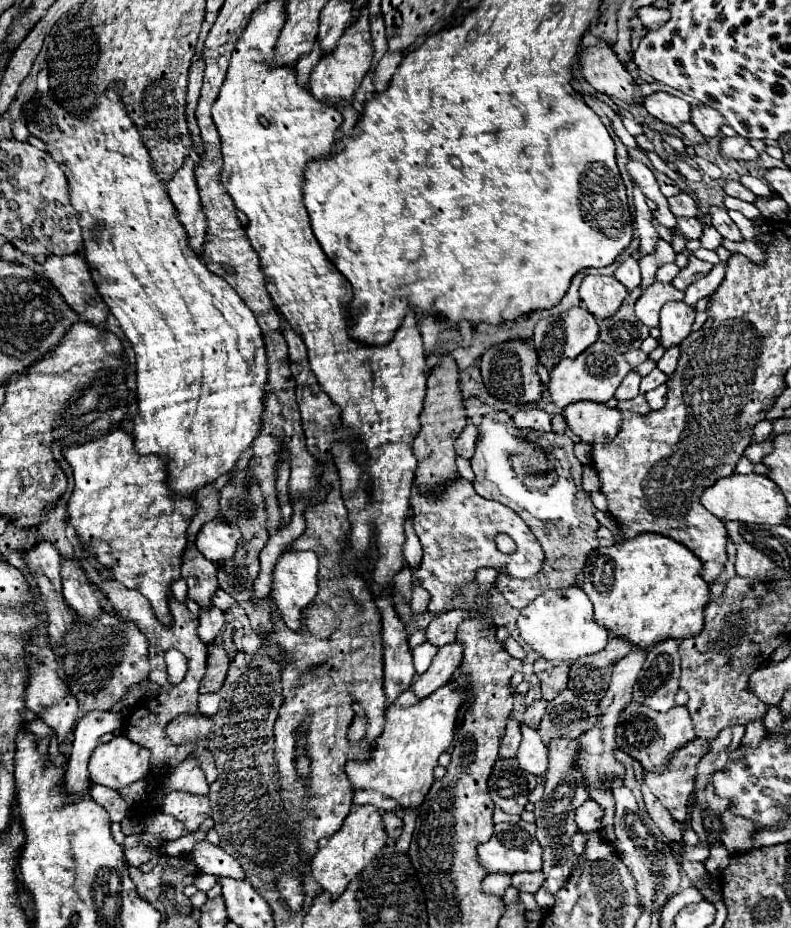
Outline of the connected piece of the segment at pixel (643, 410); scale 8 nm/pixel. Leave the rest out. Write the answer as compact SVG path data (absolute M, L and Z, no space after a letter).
M638 394L634 400L628 400L628 402L618 402L618 410L620 410L620 412L630 410L630 412L634 412L634 414L644 416L644 414L648 414L648 412L650 412L650 406L648 406L648 402L646 402L644 394Z

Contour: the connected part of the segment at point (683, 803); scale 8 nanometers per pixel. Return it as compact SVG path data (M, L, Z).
M696 738L670 758L666 772L644 774L648 788L660 798L672 818L680 824L684 824L688 818L688 800L694 792L694 782L698 776L696 766L706 750L710 750L710 742Z

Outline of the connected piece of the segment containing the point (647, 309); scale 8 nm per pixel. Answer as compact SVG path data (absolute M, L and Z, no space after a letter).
M654 282L650 288L646 288L642 292L642 296L636 302L634 310L636 310L636 316L648 328L654 328L654 326L658 326L658 314L662 310L662 306L666 302L680 302L680 300L684 300L684 292L676 290L672 284Z

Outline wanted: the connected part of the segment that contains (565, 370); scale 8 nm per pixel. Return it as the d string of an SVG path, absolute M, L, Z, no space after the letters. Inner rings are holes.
M598 340L588 350L584 350L576 360L570 360L570 358L560 360L560 364L554 366L554 370L550 372L552 380L550 380L548 390L552 394L554 404L560 406L560 408L566 408L568 404L580 402L580 400L606 404L614 396L616 388L620 386L620 382L624 380L624 376L628 372L640 372L640 376L646 376L646 374L650 374L654 370L654 366L656 364L652 360L646 360L640 366L630 366L620 352L612 350L606 342Z

